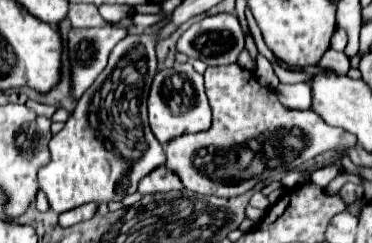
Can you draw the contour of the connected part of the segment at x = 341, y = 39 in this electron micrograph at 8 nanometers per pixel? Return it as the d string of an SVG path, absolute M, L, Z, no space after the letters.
M337 27L332 36L330 47L337 51L344 51L347 42L347 33L343 29Z

